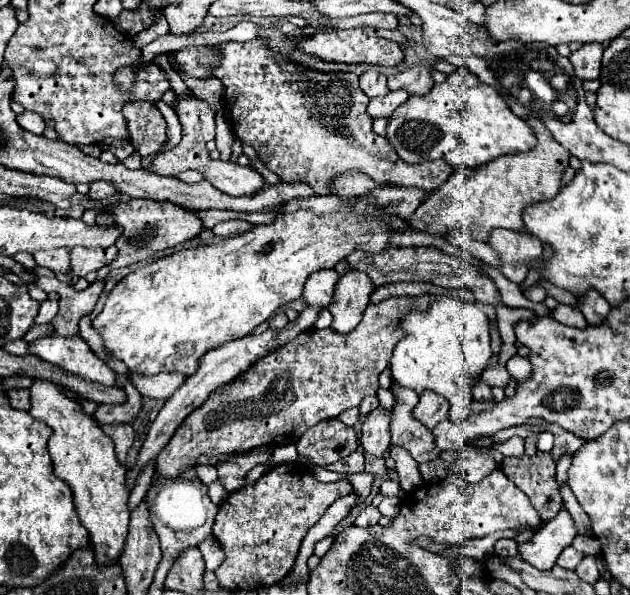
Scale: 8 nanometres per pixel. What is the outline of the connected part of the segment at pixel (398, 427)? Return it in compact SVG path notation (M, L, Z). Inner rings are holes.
M395 384L393 394L397 394L399 400L391 414L391 442L403 446L413 456L413 460L417 460L417 464L437 460L441 452L435 446L433 434L413 418L413 408L419 400L417 394L413 394L413 390L401 388L399 384Z

